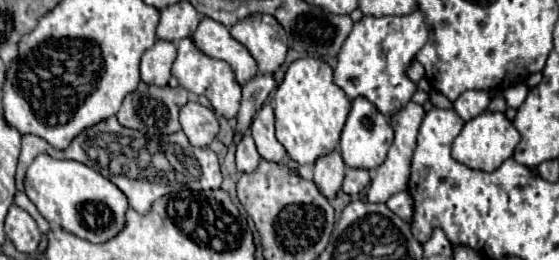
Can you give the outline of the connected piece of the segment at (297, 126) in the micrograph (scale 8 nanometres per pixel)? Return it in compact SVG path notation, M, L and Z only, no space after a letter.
M298 58L288 66L284 80L274 94L276 138L294 162L314 164L322 154L328 154L338 146L348 112L350 100L344 90L334 84L332 68L320 58Z

